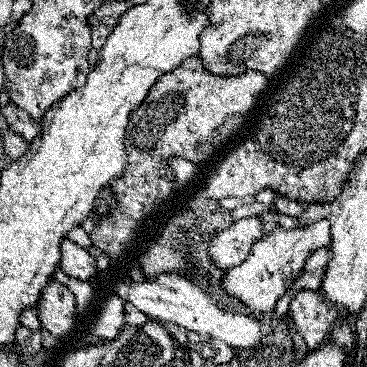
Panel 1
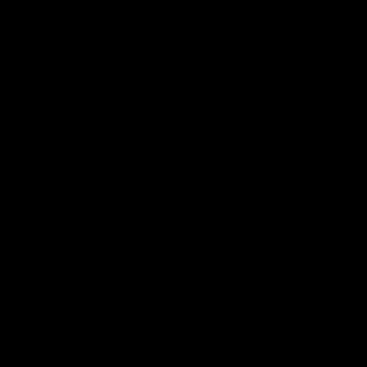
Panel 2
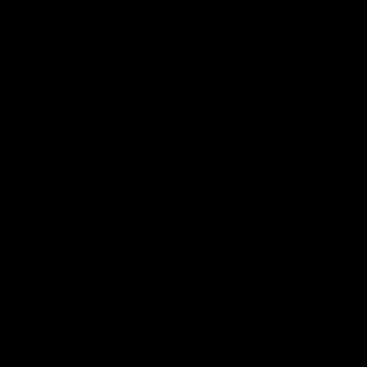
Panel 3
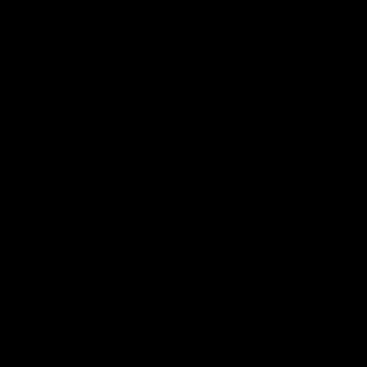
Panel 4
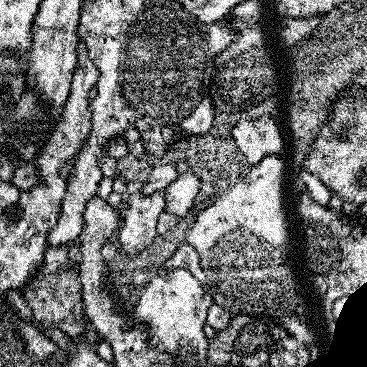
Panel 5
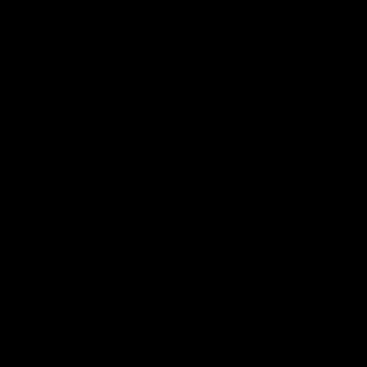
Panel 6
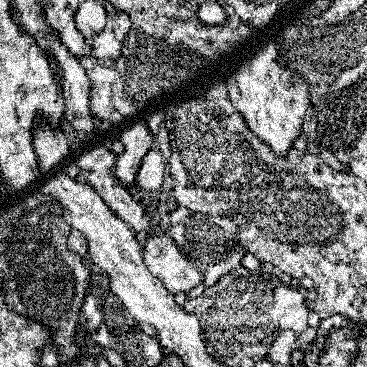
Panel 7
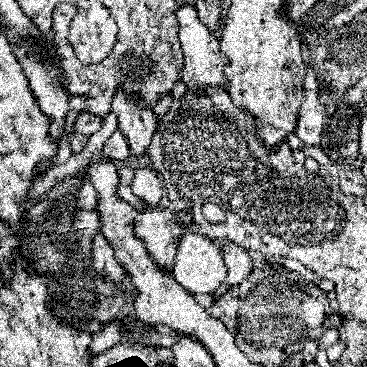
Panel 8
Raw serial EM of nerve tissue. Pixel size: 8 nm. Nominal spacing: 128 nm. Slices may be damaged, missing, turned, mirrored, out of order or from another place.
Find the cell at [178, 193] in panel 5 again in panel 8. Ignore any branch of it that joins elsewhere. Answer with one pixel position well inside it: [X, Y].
[145, 186]

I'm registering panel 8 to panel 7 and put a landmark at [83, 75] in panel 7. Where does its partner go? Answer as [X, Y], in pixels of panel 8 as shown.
[58, 66]

